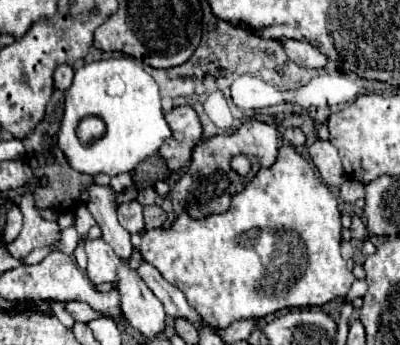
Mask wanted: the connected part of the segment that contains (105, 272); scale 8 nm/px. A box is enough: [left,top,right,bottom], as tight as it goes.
[85,238,121,284]

